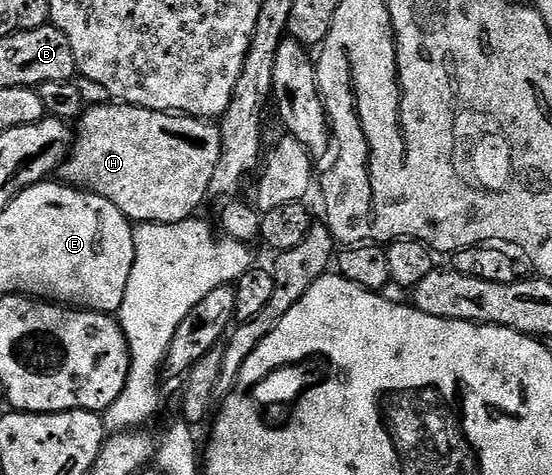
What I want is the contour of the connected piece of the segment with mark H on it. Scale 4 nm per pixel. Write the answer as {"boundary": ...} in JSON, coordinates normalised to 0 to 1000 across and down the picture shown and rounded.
{"boundary":[[[196,215],[190,219],[167,219],[143,244],[139,253],[139,276],[132,286],[129,322],[121,339],[111,347],[103,371],[112,385],[129,389],[130,396],[149,396],[159,404],[170,404],[174,413],[187,413],[205,434],[212,434],[228,451],[232,463],[252,472],[310,472],[324,469],[330,463],[351,457],[361,436],[379,421],[375,402],[379,383],[386,383],[386,358],[393,358],[393,341],[400,333],[402,276],[399,263],[389,257],[377,257],[359,244],[335,244],[321,236],[279,236],[268,227],[257,227],[246,219],[226,219],[221,215]]]}

